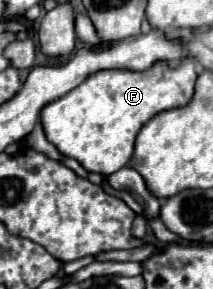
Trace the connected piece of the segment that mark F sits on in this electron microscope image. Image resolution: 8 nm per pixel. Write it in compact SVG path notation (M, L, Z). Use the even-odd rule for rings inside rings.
M191 57L183 59L177 69L157 63L145 73L123 69L97 71L73 91L43 107L39 115L43 133L61 155L77 159L87 171L115 173L131 161L135 137L153 115L191 101L195 79L197 67Z

